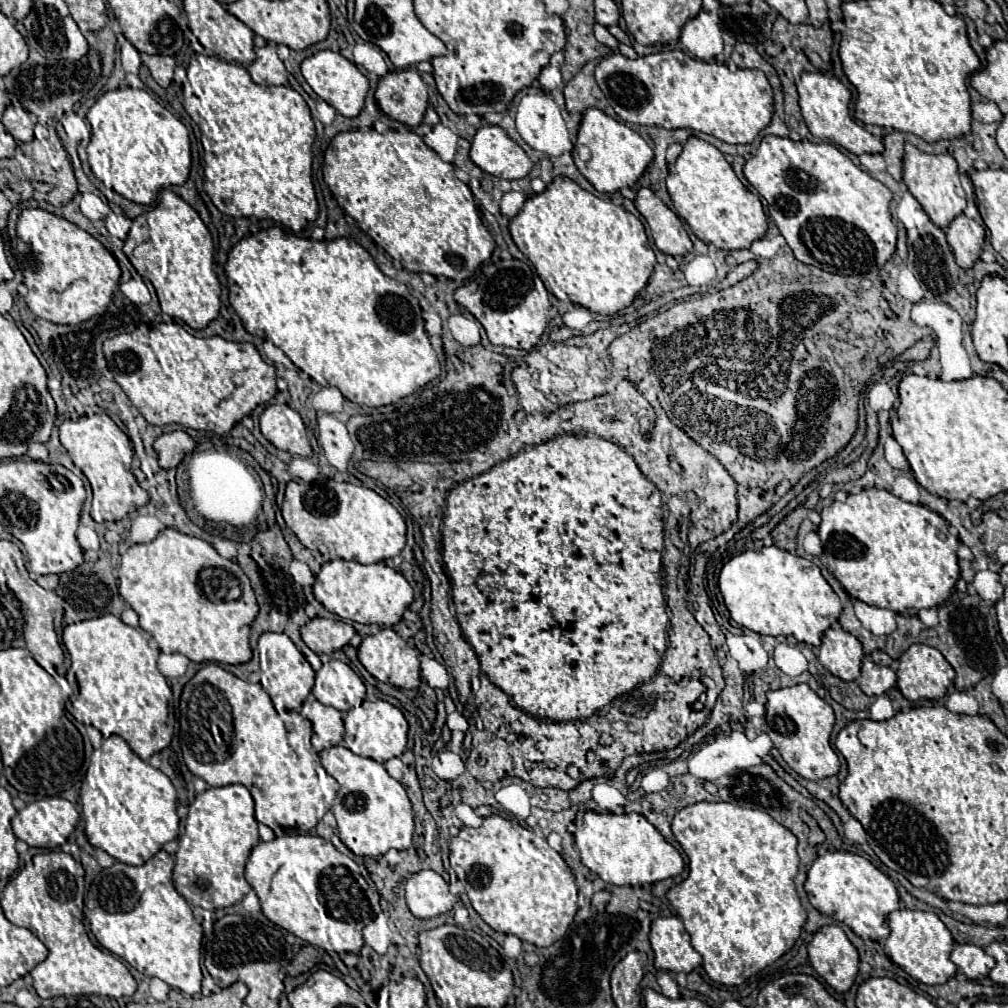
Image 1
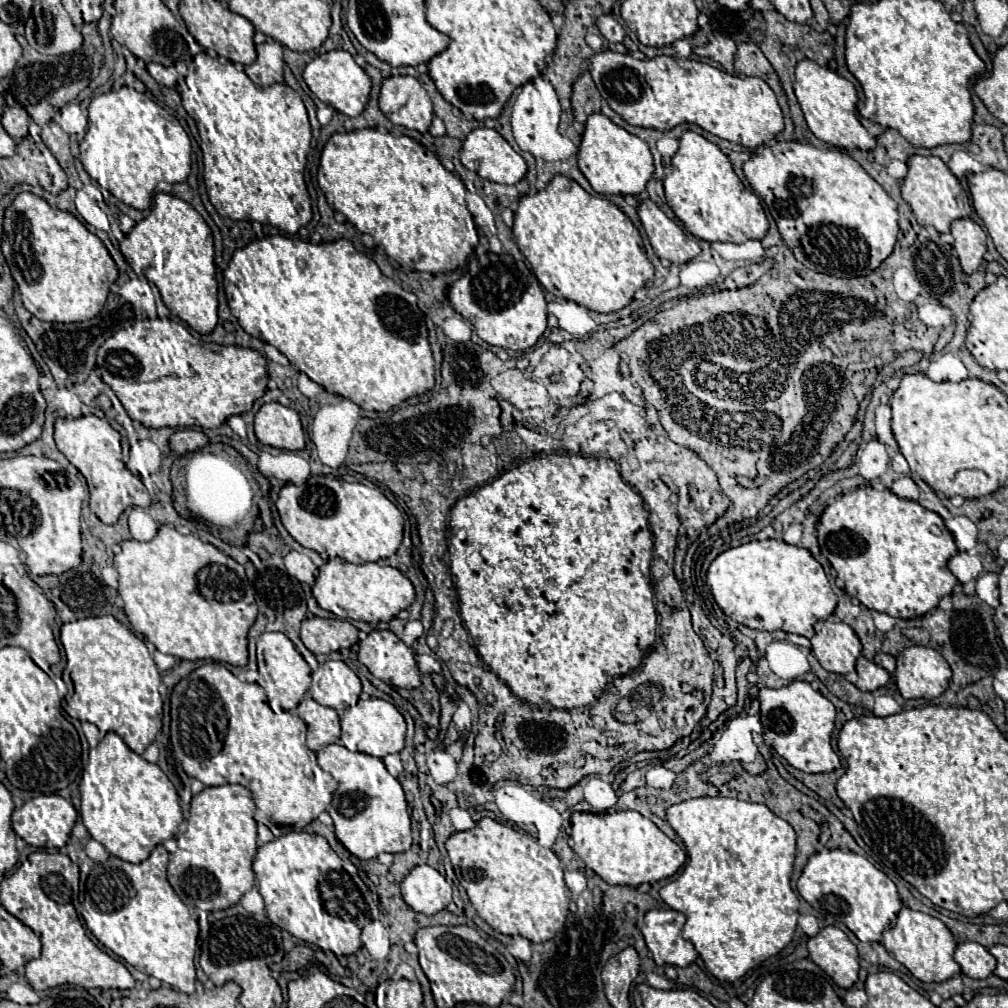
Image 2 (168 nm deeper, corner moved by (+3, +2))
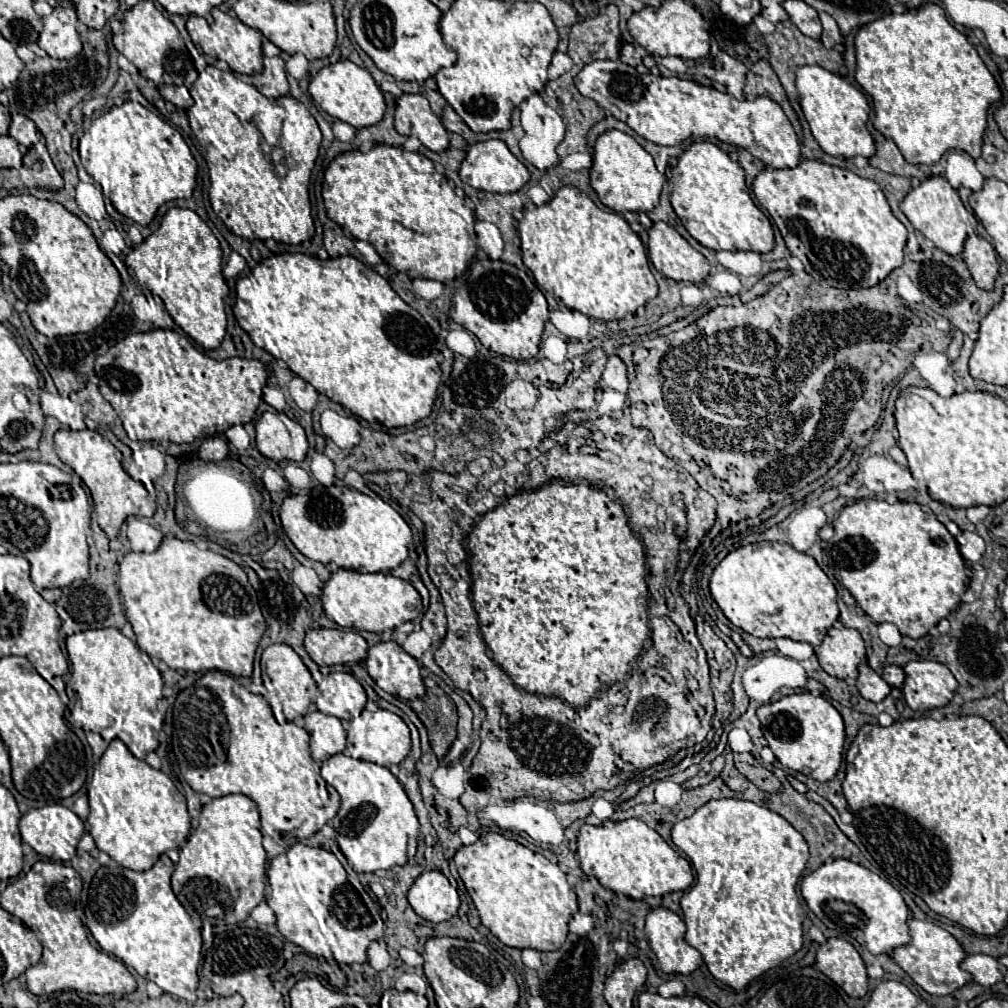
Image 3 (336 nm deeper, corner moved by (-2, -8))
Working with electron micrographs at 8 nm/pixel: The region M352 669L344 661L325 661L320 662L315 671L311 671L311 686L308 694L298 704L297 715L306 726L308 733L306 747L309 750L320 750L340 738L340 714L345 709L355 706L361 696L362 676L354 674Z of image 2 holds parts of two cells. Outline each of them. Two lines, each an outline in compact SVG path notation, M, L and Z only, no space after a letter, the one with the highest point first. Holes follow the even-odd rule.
M344 661L320 662L319 667L311 671L308 695L318 704L342 714L345 709L357 704L363 692L362 676L356 676L355 671Z
M308 694L297 707L298 717L308 726L306 747L309 750L316 752L316 750L339 740L341 719L336 710L318 704Z

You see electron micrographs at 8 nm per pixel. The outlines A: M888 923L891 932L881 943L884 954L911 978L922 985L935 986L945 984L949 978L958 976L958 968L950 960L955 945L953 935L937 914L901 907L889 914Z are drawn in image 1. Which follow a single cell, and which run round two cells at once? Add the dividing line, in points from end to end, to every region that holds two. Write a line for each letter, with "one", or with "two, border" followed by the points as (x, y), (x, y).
A: one

